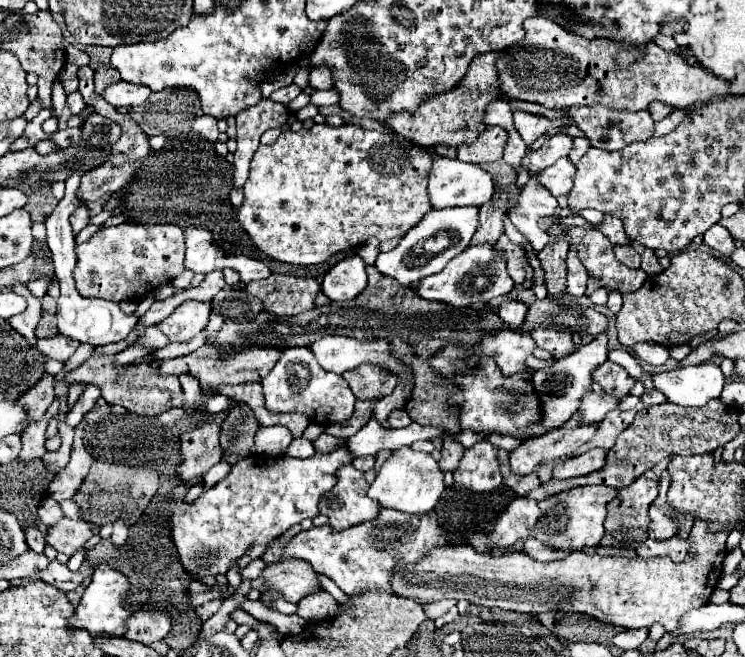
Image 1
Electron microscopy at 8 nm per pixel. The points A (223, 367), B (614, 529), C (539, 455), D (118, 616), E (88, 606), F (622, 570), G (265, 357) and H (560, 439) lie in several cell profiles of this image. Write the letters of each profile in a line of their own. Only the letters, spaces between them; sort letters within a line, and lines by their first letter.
A G
B
C H
D E
F

